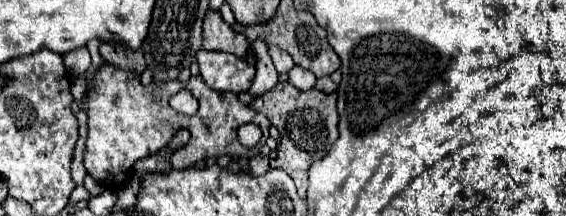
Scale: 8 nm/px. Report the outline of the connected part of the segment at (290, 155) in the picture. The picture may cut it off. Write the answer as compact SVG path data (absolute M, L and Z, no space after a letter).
M278 82L272 90L254 98L250 102L250 108L266 114L268 120L272 122L272 126L276 126L280 130L280 146L276 150L276 158L264 158L264 156L252 158L248 164L250 174L260 176L272 168L280 168L280 170L288 172L288 176L294 180L294 184L298 188L298 196L302 200L306 200L310 164L324 158L338 138L336 94L324 94L316 88L302 92L302 90L294 88L290 82Z

